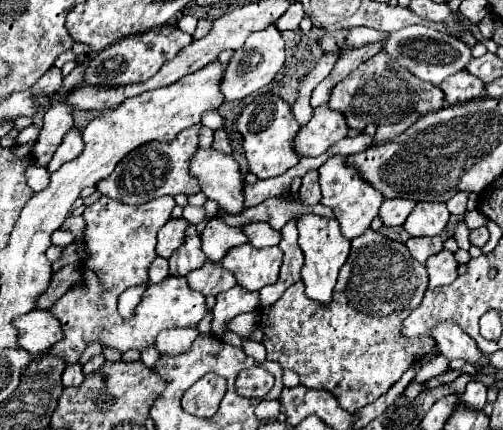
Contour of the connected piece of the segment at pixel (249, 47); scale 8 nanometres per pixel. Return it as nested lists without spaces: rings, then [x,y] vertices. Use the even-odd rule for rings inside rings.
[[[268,26],[262,32],[250,34],[246,44],[232,54],[230,62],[226,64],[226,70],[222,72],[224,102],[242,100],[248,94],[252,94],[252,92],[260,90],[262,86],[270,84],[282,66],[284,66],[284,40],[280,36],[278,28],[276,26]]]

